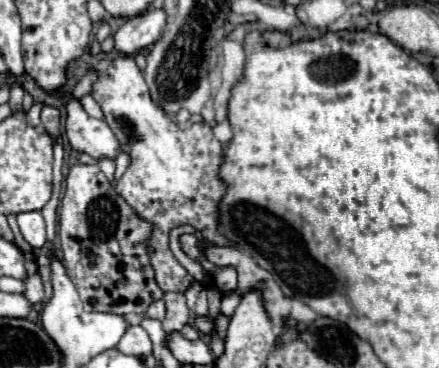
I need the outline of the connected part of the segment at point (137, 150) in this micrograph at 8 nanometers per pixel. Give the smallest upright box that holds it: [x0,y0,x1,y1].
[92,57,232,293]

